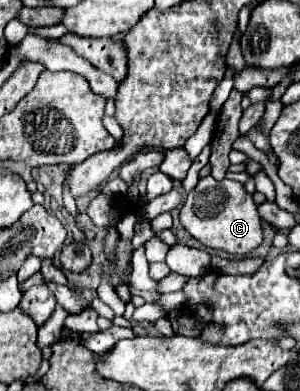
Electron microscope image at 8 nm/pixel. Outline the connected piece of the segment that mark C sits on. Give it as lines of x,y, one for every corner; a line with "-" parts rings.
212,176
200,178
198,186
188,192
180,210
180,224
204,246
224,250
228,254
246,256
262,242
262,220
256,212
252,196
244,192
244,186
234,180
214,180

